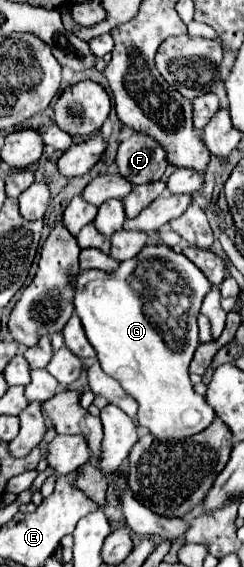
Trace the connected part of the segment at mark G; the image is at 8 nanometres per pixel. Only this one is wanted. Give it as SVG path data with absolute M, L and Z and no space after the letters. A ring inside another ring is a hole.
M146 245L144 251L130 261L122 261L114 273L82 271L76 275L74 307L82 319L86 337L94 345L102 369L118 379L122 389L138 401L138 425L146 427L156 439L184 439L196 435L216 417L206 399L194 391L188 375L188 365L198 347L196 317L210 287L212 283L186 255L176 253L166 245Z

